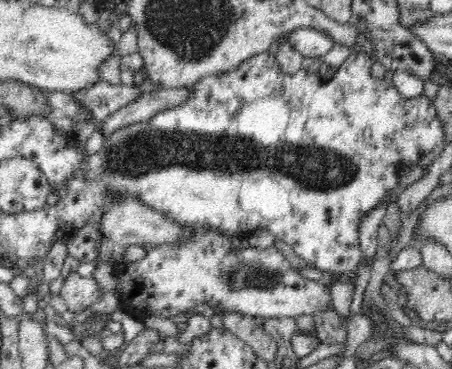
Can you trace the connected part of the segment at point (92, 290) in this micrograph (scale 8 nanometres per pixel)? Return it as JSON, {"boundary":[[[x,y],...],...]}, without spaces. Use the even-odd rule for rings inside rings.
{"boundary":[[[71,272],[63,279],[59,295],[64,299],[67,309],[78,314],[98,302],[102,294],[102,289],[94,277],[80,277],[78,273]]]}

